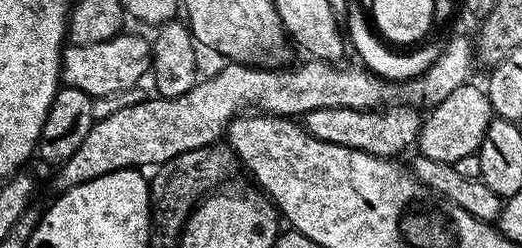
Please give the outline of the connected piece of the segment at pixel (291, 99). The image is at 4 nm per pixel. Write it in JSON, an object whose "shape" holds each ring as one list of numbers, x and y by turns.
{"shape":[[305,60,302,66,289,70,290,68,260,68,243,66,240,62,229,62,222,70,215,71,206,82,205,79,198,81,197,85,191,88,186,95,179,96,177,99,150,96,151,98,146,102,137,102,134,106,121,106,118,110,111,111,106,118,98,117,94,121,91,132,87,132,83,144,79,144,75,156,71,156,71,160,62,162,54,173,58,173,53,178,54,191,70,190,87,180,107,176,116,170,146,168,145,166,156,168,188,150,220,143,223,135,229,129,230,122,242,112,271,114,293,120,319,108,376,110,384,107,389,100,385,98,393,94,394,83,378,77,360,65,357,65,358,67,345,65,336,62]]}

